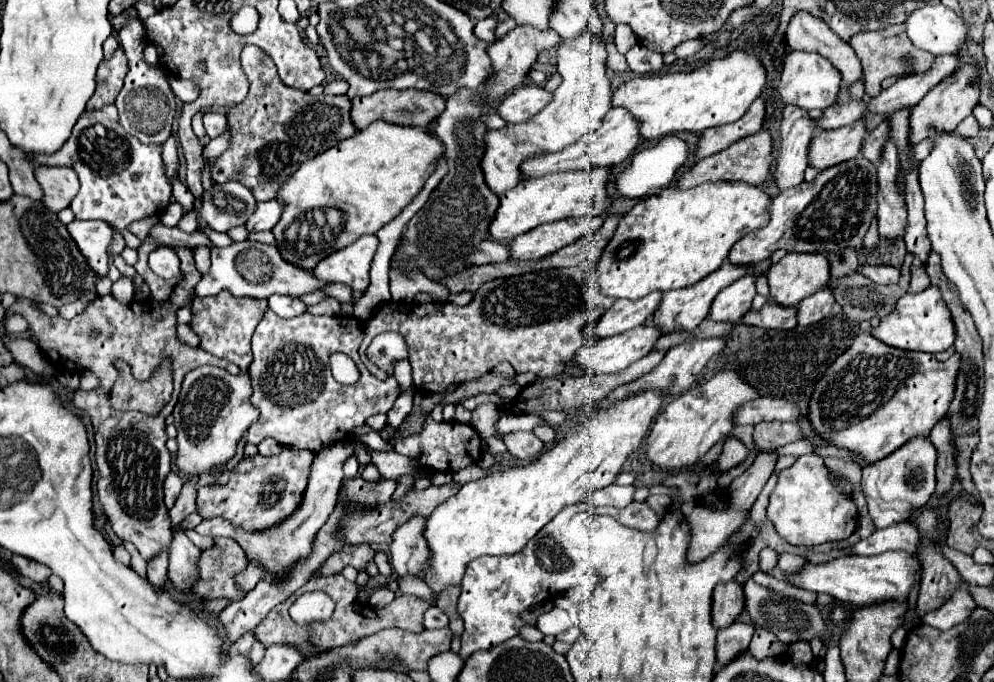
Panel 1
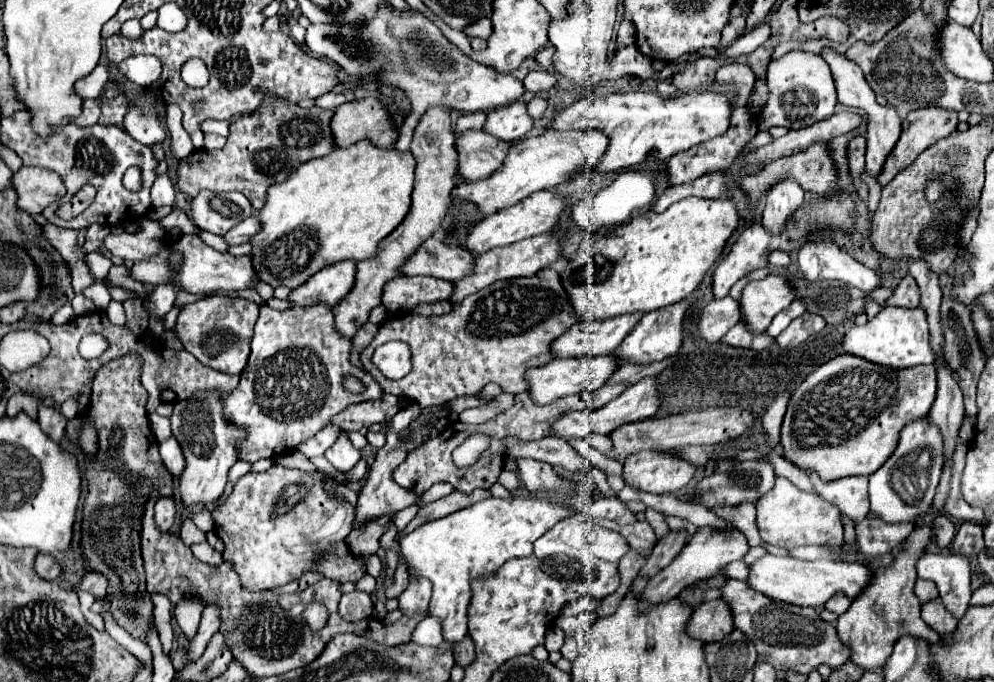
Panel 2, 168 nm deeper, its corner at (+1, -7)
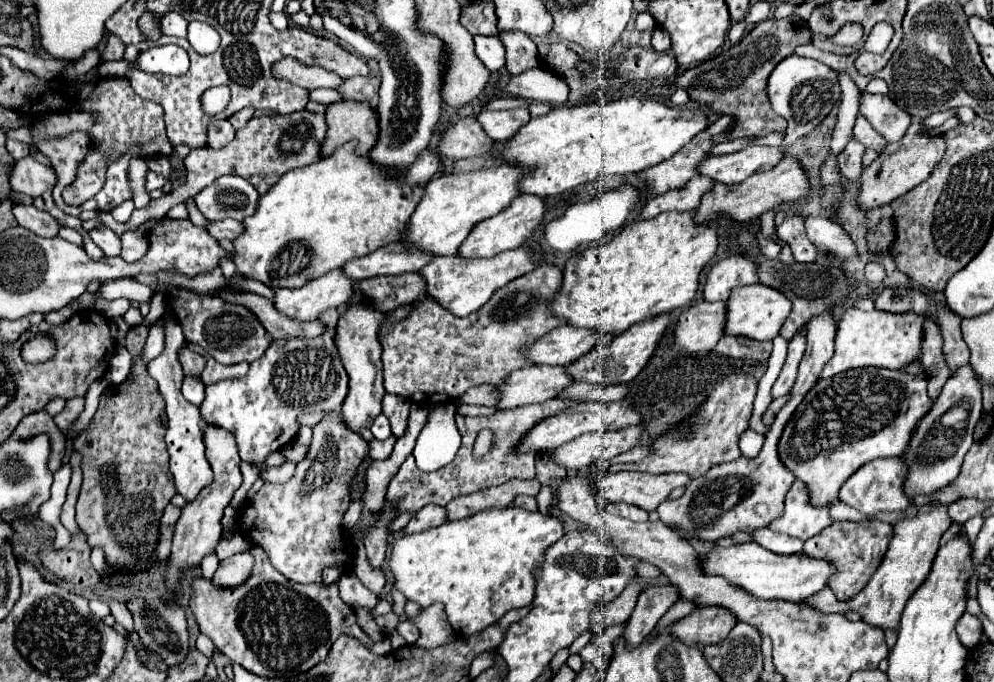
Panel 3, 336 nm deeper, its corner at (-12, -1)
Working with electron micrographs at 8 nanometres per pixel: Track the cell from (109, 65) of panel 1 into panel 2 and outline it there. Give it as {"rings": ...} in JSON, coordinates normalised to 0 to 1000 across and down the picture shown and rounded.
{"rings":[[[91,145],[91,148],[82,151],[82,166],[72,180],[78,183],[78,186],[91,186],[91,183],[95,183],[99,177],[99,169],[101,169],[99,145]]]}

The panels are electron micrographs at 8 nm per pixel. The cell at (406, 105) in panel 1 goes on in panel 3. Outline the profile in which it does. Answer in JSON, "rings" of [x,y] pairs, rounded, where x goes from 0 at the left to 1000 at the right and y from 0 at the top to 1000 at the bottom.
{"rings":[[[341,148],[329,163],[329,204],[325,210],[325,230],[331,230],[341,213],[359,204],[359,224],[369,227],[381,201],[381,166],[369,148]]]}

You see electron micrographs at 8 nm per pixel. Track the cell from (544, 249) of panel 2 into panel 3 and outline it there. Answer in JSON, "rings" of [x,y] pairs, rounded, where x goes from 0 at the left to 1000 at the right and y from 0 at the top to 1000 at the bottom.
{"rings":[[[520,362],[514,368],[506,368],[498,377],[488,380],[474,380],[466,383],[466,377],[438,377],[430,391],[426,391],[422,400],[430,409],[430,430],[440,438],[440,444],[448,453],[452,453],[460,465],[468,465],[470,459],[476,459],[484,447],[492,441],[492,435],[518,406],[524,406],[528,400],[534,400],[542,389],[540,377],[534,371],[532,362]]]}

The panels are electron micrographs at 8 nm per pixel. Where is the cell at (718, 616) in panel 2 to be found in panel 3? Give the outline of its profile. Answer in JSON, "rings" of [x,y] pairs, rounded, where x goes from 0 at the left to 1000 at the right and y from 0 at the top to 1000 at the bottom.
{"rings":[[[705,887],[685,911],[675,916],[675,928],[693,946],[717,946],[731,934],[731,928],[741,916],[741,905],[723,887]]]}

